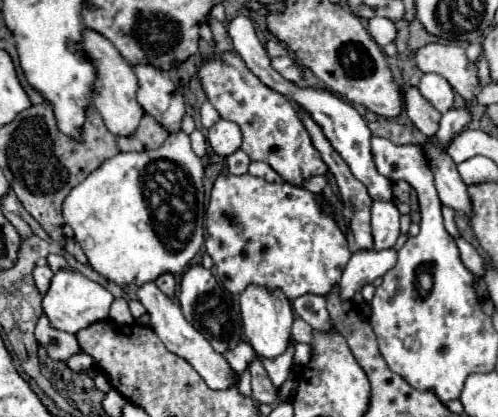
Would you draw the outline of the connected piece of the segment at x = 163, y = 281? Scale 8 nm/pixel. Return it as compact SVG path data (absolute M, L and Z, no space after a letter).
M166 272L166 274L162 274L162 276L158 276L156 280L156 286L166 294L166 296L172 296L174 294L174 288L176 288L176 280L174 280L174 276L170 274L170 272Z

